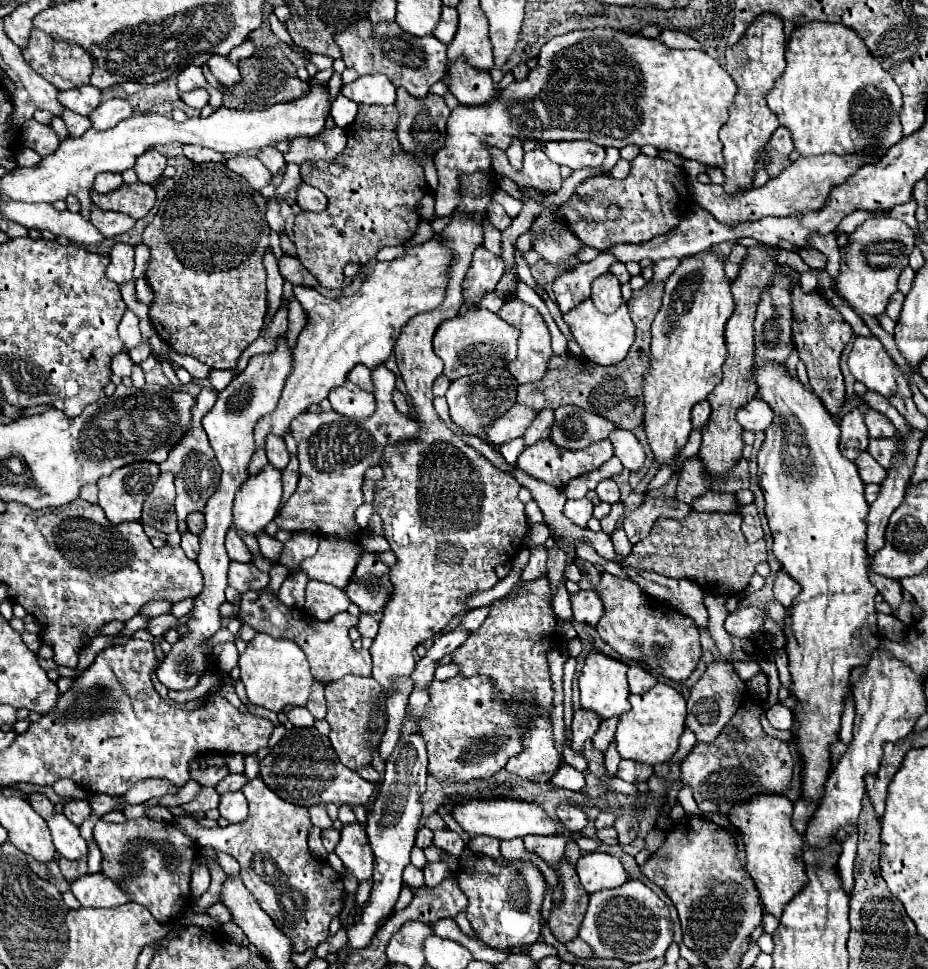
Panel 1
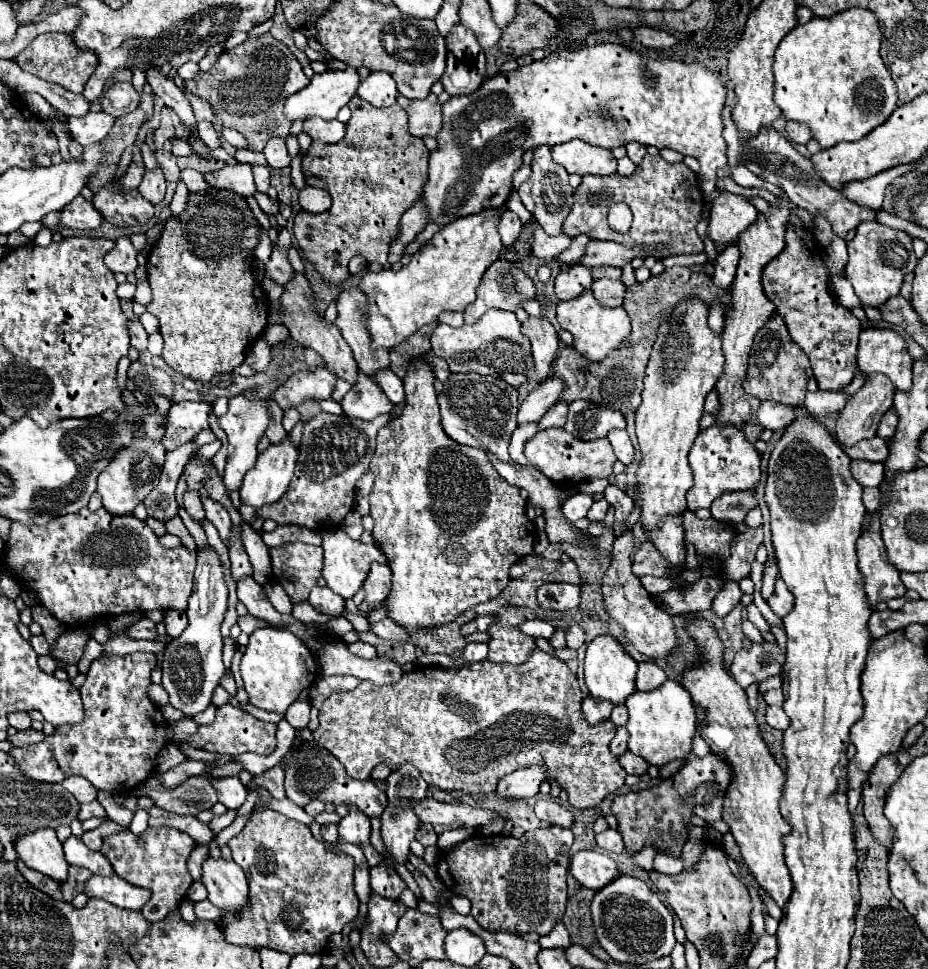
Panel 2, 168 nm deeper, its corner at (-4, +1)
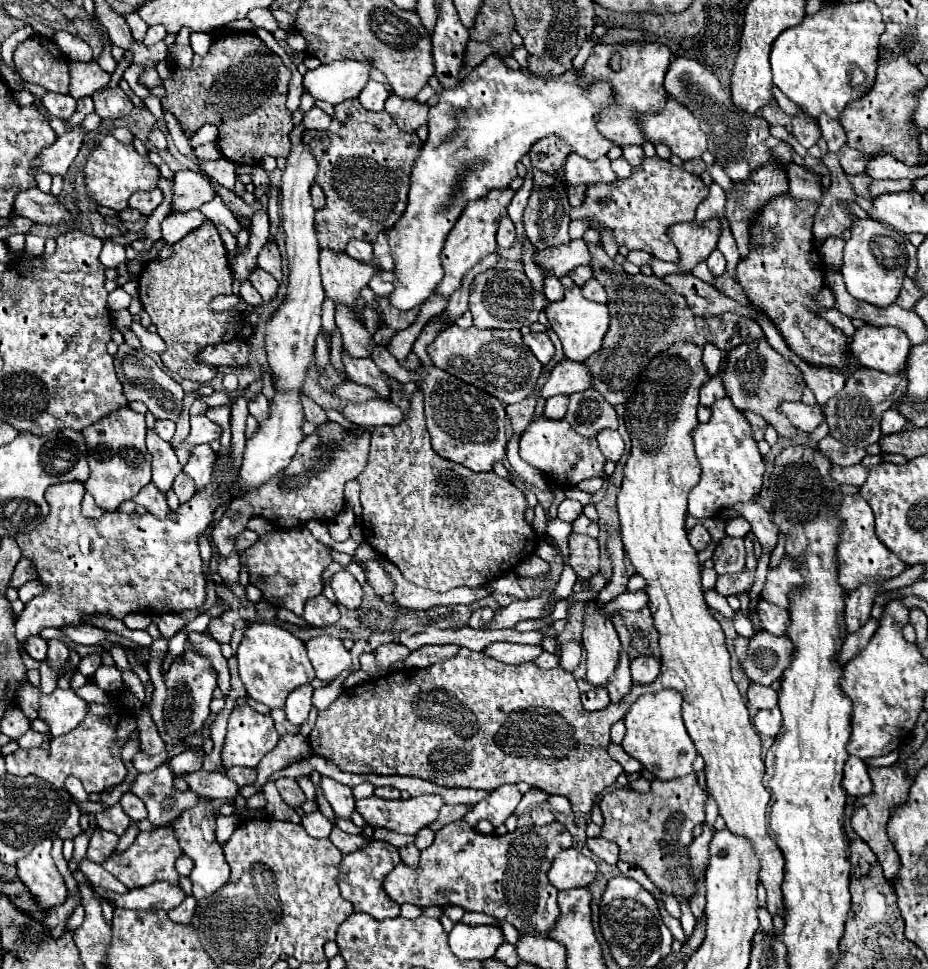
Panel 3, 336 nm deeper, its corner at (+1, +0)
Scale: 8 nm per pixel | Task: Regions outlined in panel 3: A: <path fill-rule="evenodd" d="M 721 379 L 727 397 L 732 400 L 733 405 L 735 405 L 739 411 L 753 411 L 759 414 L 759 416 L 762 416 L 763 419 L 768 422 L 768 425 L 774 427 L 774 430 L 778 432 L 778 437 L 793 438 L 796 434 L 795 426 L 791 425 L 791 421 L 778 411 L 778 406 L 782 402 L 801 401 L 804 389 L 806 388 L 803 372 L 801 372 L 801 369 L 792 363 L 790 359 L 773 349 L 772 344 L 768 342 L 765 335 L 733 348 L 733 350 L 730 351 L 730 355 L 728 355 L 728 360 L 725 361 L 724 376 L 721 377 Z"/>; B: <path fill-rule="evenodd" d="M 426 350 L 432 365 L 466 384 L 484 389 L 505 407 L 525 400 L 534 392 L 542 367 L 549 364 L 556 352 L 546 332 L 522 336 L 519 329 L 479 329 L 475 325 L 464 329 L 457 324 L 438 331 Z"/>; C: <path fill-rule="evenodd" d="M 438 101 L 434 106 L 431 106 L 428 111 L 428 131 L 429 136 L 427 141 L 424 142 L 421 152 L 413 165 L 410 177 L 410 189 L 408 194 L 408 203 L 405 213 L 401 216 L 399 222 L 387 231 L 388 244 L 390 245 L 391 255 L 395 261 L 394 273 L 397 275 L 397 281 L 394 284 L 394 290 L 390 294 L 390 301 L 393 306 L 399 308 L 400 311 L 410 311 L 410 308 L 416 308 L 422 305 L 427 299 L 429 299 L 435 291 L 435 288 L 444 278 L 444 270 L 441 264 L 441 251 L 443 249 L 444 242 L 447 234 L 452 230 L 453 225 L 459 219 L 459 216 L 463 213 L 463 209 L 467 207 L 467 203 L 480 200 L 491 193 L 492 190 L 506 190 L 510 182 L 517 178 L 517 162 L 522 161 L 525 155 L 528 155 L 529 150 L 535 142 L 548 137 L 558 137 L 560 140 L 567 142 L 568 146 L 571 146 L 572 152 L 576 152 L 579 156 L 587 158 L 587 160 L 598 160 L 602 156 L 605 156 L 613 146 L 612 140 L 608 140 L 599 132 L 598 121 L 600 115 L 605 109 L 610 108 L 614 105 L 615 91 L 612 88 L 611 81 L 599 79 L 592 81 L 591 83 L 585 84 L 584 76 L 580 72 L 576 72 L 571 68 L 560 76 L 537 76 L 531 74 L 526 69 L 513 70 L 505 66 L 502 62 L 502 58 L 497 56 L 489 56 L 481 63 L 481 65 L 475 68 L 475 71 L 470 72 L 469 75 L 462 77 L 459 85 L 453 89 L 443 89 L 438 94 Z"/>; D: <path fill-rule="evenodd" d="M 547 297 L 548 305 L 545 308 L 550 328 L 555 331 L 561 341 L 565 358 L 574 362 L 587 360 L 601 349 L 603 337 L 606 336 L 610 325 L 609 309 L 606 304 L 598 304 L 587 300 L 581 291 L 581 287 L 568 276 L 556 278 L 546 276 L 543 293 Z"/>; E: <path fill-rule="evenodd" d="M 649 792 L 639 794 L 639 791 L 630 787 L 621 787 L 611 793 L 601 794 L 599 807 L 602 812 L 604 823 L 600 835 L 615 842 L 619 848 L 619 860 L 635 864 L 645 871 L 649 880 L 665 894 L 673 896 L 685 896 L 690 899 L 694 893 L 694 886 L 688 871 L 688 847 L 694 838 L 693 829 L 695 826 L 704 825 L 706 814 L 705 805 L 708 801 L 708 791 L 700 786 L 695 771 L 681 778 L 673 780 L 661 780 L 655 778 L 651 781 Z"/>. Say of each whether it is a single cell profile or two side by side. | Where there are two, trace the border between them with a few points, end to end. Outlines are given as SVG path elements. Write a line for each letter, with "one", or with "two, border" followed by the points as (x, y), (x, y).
A: one
B: two, border (522, 336), (522, 341), (542, 366)
C: one
D: two, border (559, 278), (563, 288), (563, 296), (560, 300), (548, 303)
E: one

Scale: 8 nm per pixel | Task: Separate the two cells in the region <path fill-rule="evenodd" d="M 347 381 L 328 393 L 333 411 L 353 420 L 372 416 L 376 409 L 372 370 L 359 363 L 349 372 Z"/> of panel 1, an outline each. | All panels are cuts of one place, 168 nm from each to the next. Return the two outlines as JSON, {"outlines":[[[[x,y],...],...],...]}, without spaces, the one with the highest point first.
{"outlines":[[[[358,364],[349,372],[347,381],[357,384],[366,391],[375,392],[375,383],[373,382],[373,373],[368,366]]],[[[349,382],[333,388],[327,400],[332,404],[333,411],[353,420],[368,418],[376,409],[374,393]]]]}

